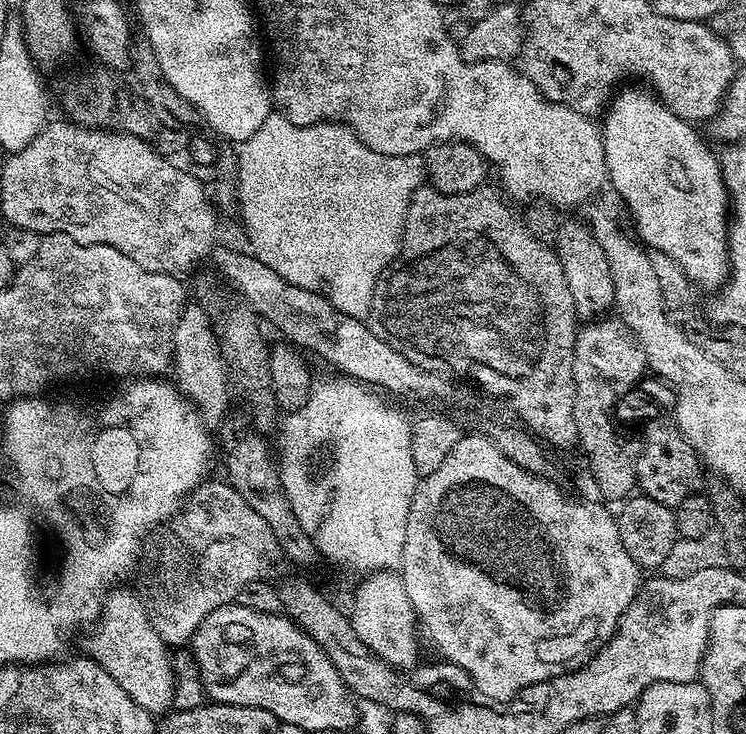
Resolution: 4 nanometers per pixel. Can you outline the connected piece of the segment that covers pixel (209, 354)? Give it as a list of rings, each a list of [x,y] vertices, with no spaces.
[[[199,306],[185,307],[182,318],[178,318],[178,326],[174,330],[174,338],[172,339],[172,362],[174,365],[174,383],[183,394],[185,400],[196,409],[196,412],[204,421],[205,425],[219,425],[225,419],[224,411],[228,408],[228,392],[230,396],[230,385],[228,382],[228,372],[224,368],[224,359],[220,353],[218,342],[212,333],[210,326],[210,318],[206,314],[206,310],[202,310]]]

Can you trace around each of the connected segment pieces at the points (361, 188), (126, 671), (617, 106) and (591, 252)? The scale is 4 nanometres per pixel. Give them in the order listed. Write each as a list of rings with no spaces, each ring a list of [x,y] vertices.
[[[273,110],[268,115],[266,122],[250,134],[250,138],[242,141],[236,157],[236,202],[238,205],[238,217],[244,223],[244,236],[248,239],[251,255],[258,258],[278,278],[290,282],[294,286],[302,286],[302,290],[310,290],[314,294],[324,296],[342,314],[350,314],[361,318],[367,317],[372,299],[374,298],[374,286],[382,278],[382,274],[394,262],[394,258],[400,255],[400,243],[404,237],[404,223],[406,222],[406,210],[410,206],[410,198],[425,183],[426,173],[424,161],[419,155],[415,156],[383,156],[374,150],[370,150],[355,136],[345,124],[311,124],[310,126],[298,126],[287,120],[282,113]]]
[[[128,586],[113,587],[105,598],[100,618],[91,629],[93,632],[88,640],[87,655],[100,664],[102,670],[106,670],[106,674],[110,674],[110,678],[114,678],[114,682],[118,682],[118,686],[122,686],[122,690],[126,690],[126,694],[130,694],[130,698],[134,698],[134,702],[142,706],[142,710],[149,712],[153,718],[160,718],[173,707],[172,699],[176,693],[176,673],[172,670],[170,648],[148,621],[145,601],[141,597],[139,600],[130,589],[124,587]]]
[[[621,87],[613,95],[603,113],[602,135],[610,182],[614,182],[614,190],[618,190],[627,215],[629,212],[633,222],[636,223],[635,235],[653,253],[660,252],[673,259],[697,289],[700,287],[719,290],[730,271],[728,267],[730,201],[720,173],[717,153],[708,152],[703,138],[692,129],[695,127],[689,121],[678,118],[678,114],[671,112],[651,91],[643,87],[623,88]]]
[[[568,218],[560,225],[554,248],[562,262],[566,286],[570,286],[570,298],[574,298],[577,317],[584,322],[607,317],[613,311],[616,295],[614,278],[610,274],[610,262],[606,262],[606,254],[602,246],[598,246],[598,238],[594,238],[583,220]]]

